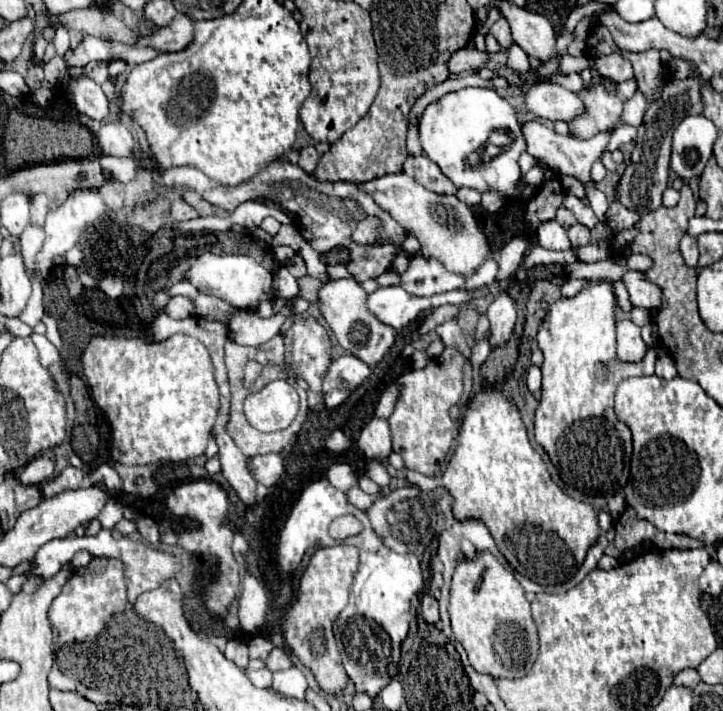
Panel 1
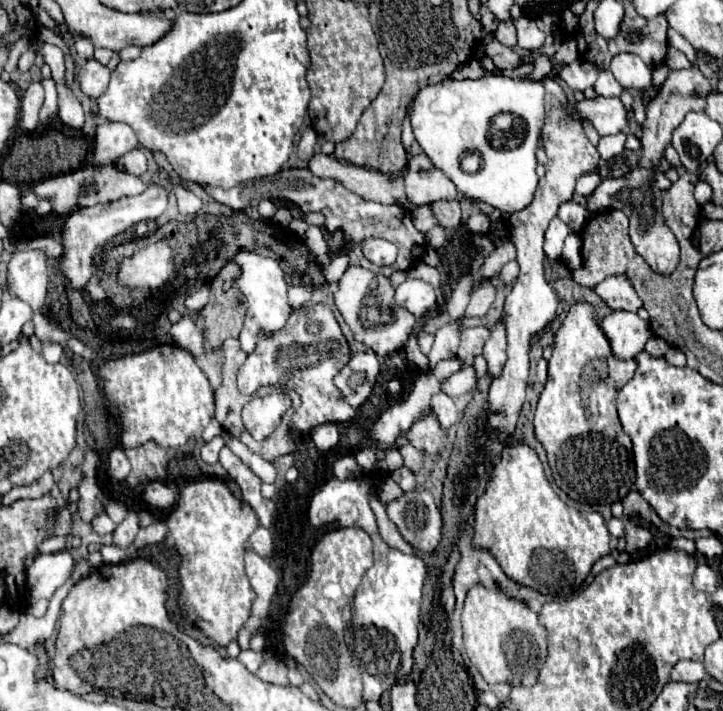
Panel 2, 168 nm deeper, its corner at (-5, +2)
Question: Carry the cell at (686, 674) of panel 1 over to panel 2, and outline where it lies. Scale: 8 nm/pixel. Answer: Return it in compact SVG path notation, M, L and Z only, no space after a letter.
M681 660L671 670L671 680L677 680L677 682L699 682L705 676L707 674L705 674L703 664L701 662L693 662L693 660Z

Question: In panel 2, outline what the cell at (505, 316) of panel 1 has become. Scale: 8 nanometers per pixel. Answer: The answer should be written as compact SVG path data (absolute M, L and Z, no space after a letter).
M501 318L495 324L495 328L491 330L491 336L485 342L485 350L483 350L483 356L487 360L487 366L489 366L489 374L491 376L499 376L501 374L501 368L505 364L505 348L507 348L505 338L507 338L507 330L505 330L503 318Z

